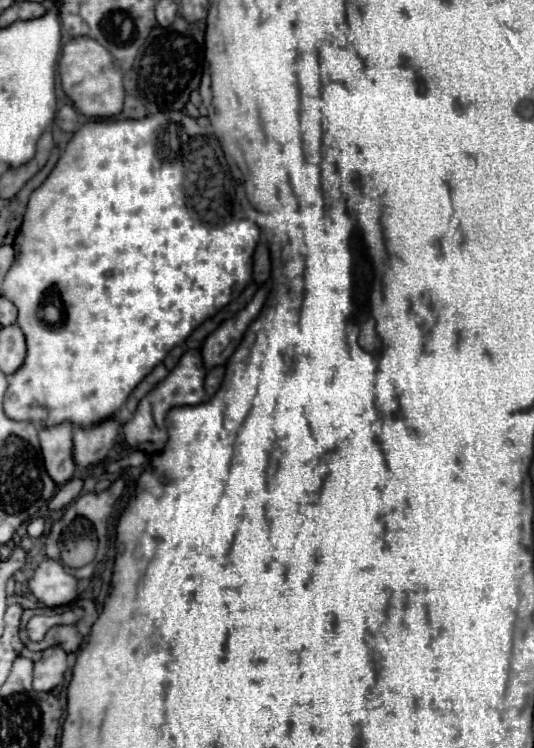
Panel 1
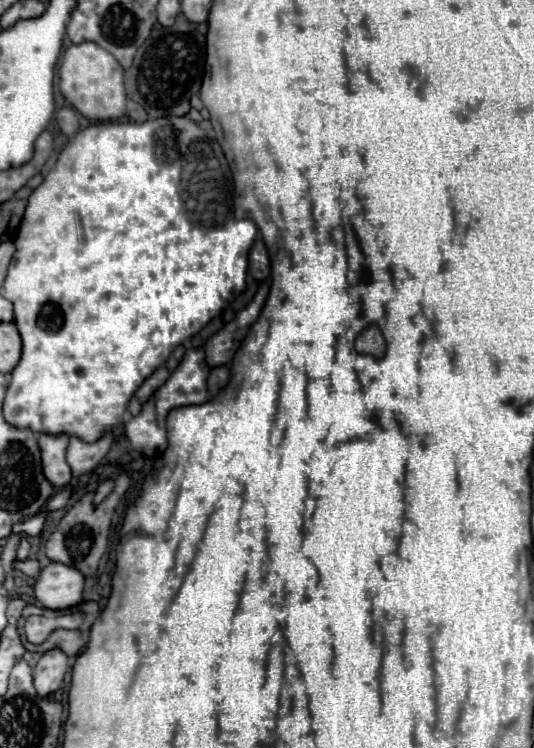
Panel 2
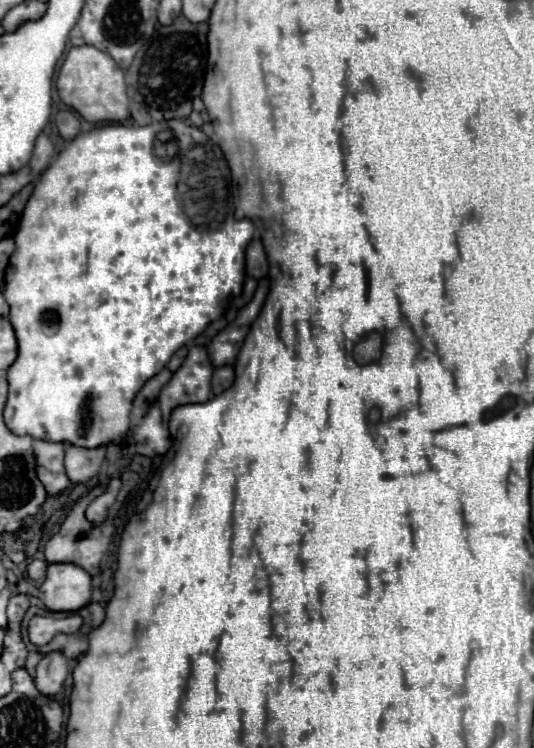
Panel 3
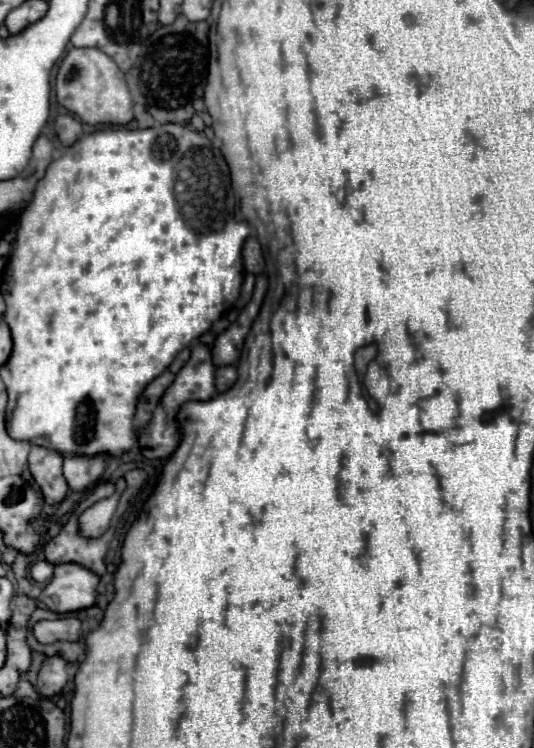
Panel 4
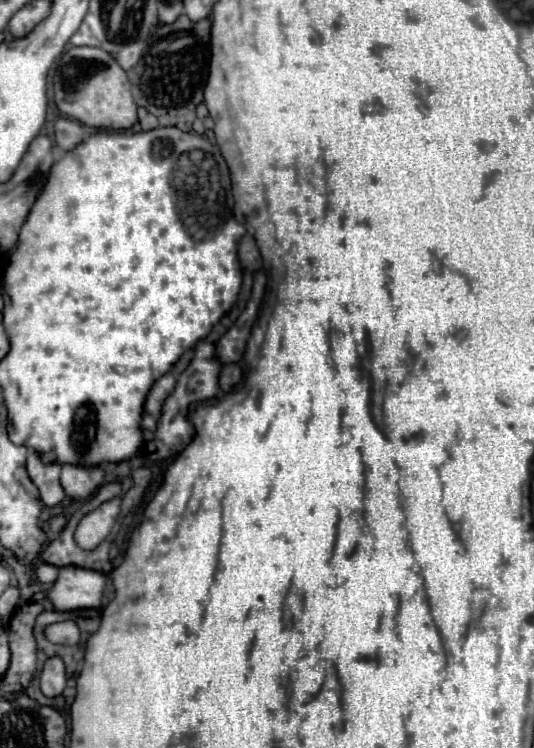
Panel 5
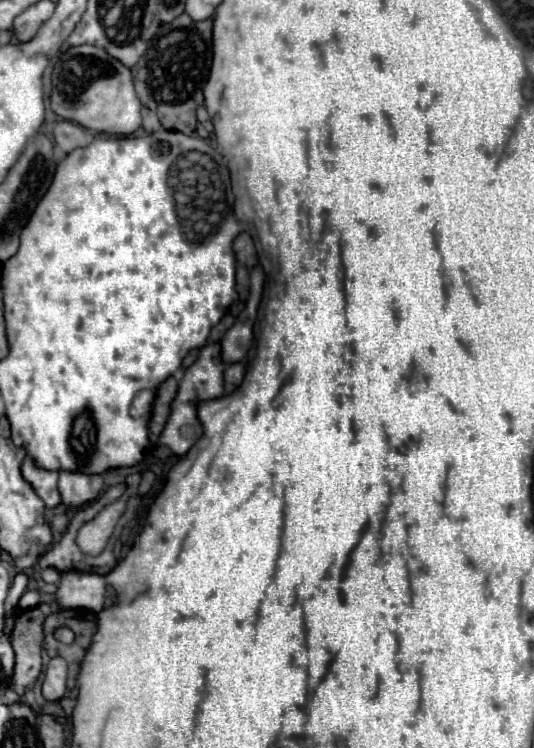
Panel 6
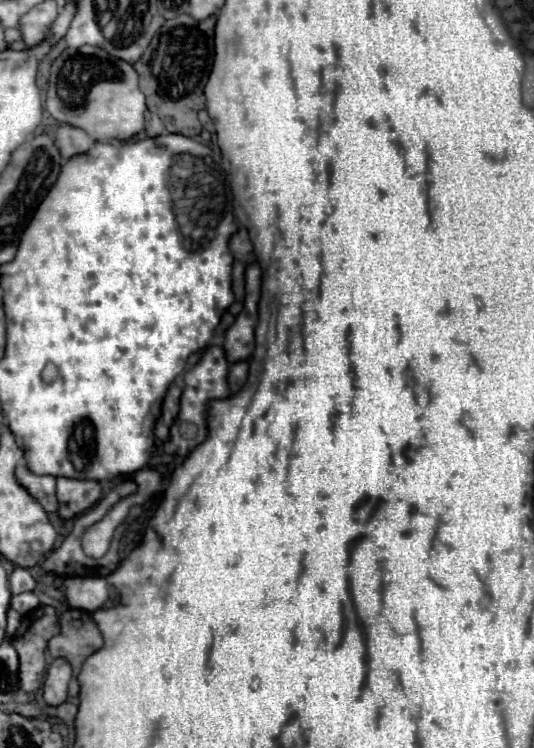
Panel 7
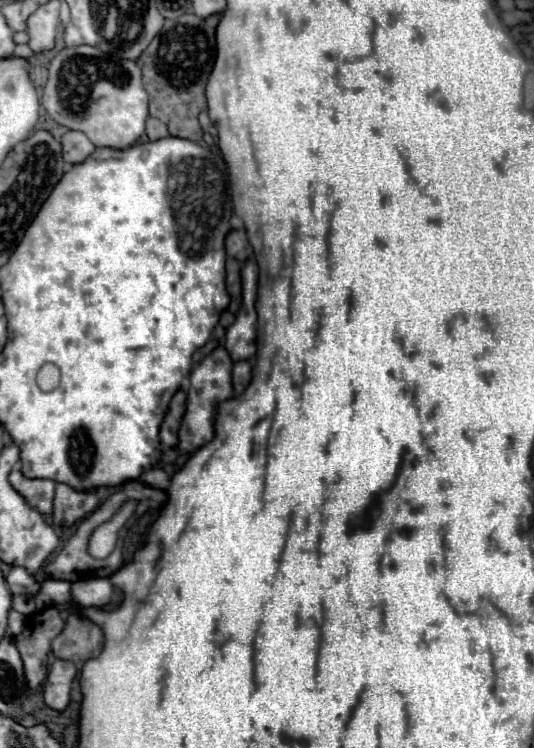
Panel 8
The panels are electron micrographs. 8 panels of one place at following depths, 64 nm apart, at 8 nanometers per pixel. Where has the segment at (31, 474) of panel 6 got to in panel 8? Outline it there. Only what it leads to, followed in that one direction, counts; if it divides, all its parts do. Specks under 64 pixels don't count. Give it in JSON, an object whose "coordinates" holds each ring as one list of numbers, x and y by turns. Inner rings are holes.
{"coordinates":[[20,462,12,466,12,472,8,476,12,488,28,500,32,508,36,508,40,514,52,514,52,500,54,500,54,482,52,480,28,480,20,472]]}

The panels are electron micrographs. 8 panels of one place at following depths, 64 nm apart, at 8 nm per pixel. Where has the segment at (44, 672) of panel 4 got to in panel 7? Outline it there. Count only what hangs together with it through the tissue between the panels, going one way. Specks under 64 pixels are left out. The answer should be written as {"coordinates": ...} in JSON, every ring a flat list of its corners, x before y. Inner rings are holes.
{"coordinates":[[56,658,46,674,44,700,50,706,60,706,68,698,68,682,72,678,72,666,64,658]]}

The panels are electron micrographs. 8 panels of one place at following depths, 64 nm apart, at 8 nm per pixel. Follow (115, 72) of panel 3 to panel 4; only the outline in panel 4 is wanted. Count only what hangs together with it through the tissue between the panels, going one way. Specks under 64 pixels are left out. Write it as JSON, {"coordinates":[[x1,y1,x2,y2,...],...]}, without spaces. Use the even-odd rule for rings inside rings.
{"coordinates":[[70,48,58,66,56,100,86,124,124,126,134,118,132,98,118,64,98,48]]}

